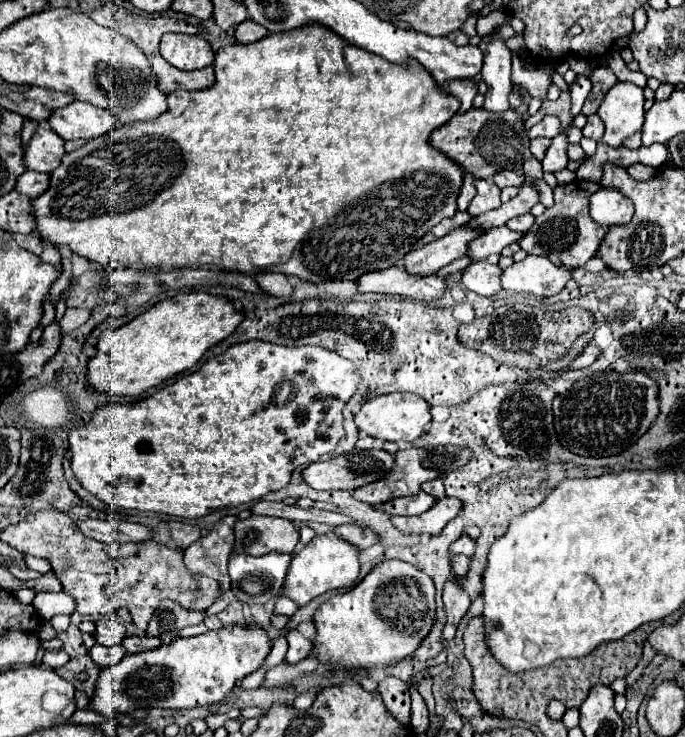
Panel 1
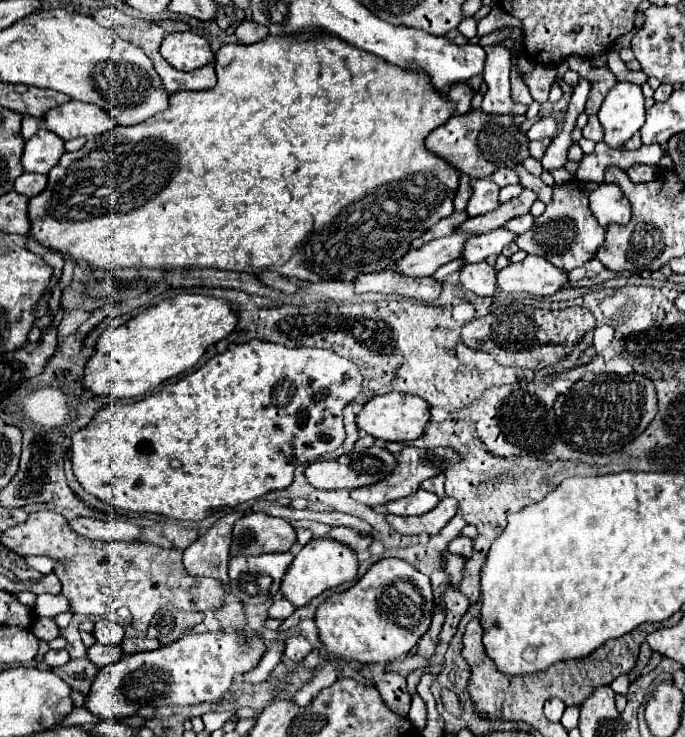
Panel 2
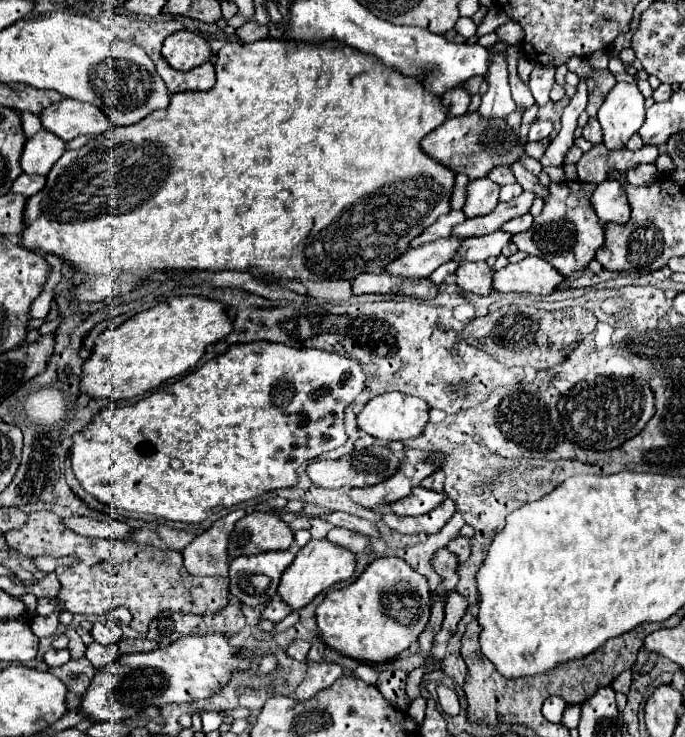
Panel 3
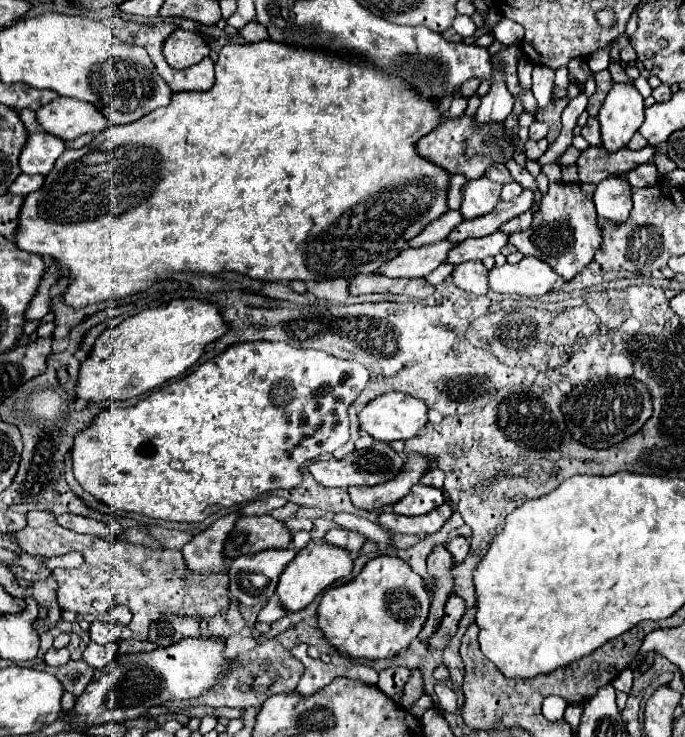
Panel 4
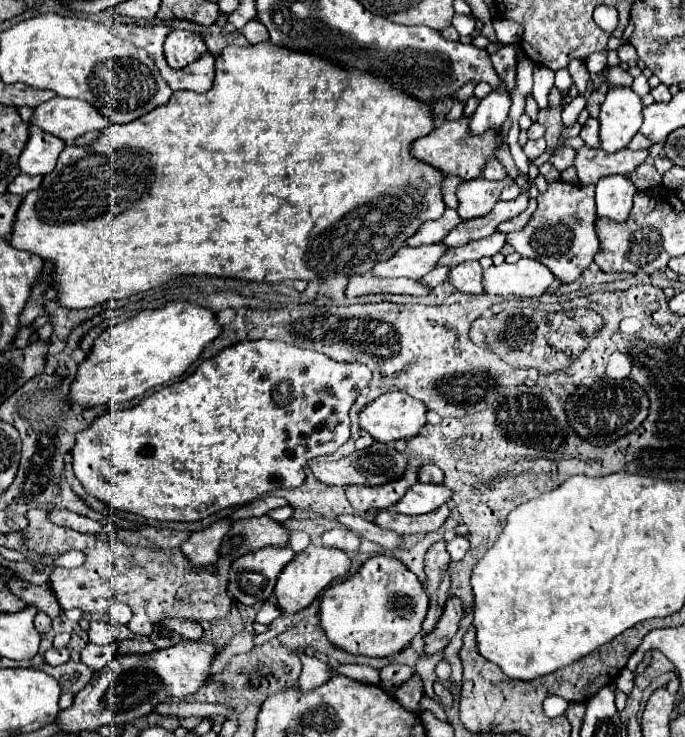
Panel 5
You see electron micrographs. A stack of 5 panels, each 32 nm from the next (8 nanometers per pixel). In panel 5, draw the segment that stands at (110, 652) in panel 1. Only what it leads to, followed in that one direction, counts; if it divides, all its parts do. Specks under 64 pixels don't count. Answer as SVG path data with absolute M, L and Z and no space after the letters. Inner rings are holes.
M112 642L108 646L96 646L96 644L88 644L82 654L80 654L80 660L88 664L88 668L92 668L94 672L102 670L114 656L116 656L116 648L118 644Z

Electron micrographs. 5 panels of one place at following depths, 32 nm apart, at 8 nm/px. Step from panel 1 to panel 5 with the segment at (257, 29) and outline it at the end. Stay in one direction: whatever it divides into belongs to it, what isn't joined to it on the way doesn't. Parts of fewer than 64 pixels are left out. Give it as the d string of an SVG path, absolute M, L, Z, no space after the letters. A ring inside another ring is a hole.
M250 20L244 28L242 28L242 34L246 36L246 40L250 44L260 44L260 42L266 42L268 40L268 30L262 22L258 20Z

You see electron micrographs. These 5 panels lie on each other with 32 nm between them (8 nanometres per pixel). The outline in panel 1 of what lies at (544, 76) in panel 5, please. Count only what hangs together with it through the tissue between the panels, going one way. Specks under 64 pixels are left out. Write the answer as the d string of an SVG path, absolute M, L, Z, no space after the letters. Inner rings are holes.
M514 52L514 56L512 56L512 82L522 84L522 86L530 92L530 96L532 96L532 98L546 100L546 92L548 92L548 88L550 88L550 84L552 84L552 76L554 76L554 74L556 74L556 70L548 65L539 65L535 71L524 70L524 68L522 68L522 64L520 64L520 58L516 56L516 52Z

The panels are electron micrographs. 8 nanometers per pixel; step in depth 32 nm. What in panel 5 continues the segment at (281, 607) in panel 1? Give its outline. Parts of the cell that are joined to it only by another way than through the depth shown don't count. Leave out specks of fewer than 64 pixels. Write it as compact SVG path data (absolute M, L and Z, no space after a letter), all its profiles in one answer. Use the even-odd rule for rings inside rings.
M274 598L272 600L266 600L264 604L262 604L262 608L258 610L258 614L256 614L256 622L260 622L260 624L270 624L274 618L278 618L282 612L278 610L278 606L274 604Z

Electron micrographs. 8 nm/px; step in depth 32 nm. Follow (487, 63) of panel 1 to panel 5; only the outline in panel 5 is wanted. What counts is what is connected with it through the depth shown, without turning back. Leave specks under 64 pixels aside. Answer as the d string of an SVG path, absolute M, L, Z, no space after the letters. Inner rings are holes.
M490 92L484 100L480 100L476 112L470 116L468 128L470 134L484 134L488 130L496 130L508 116L510 96L508 92Z

